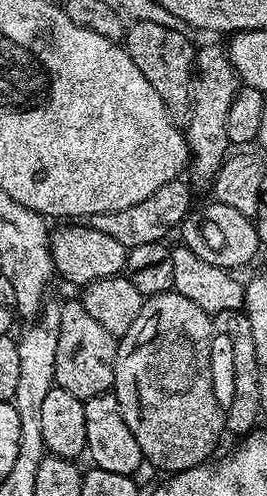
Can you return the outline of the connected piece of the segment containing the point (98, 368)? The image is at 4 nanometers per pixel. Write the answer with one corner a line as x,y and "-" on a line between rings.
74,298
67,304
63,303
60,307
60,338
56,341
55,385
83,402
111,391
118,342
119,337
108,334
108,330
104,330
104,326
88,314
81,299

